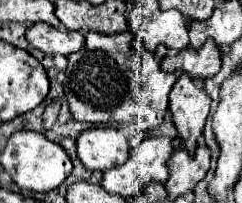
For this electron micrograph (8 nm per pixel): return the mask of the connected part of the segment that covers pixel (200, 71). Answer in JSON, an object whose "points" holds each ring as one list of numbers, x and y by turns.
{"points":[[207,39,203,43,203,47,193,51,193,61,183,63,181,69,185,69,185,73,189,73,195,79,207,79,211,75,217,75,221,69,221,53,219,53,215,41]]}

